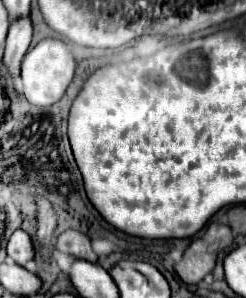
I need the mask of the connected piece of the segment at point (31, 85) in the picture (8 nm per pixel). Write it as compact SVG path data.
M56 38L40 40L32 50L26 52L26 56L22 60L22 66L20 66L24 96L34 106L52 106L52 104L56 104L64 96L68 84L72 82L74 68L76 68L76 60L74 60L72 52L68 50L66 42L56 40Z

